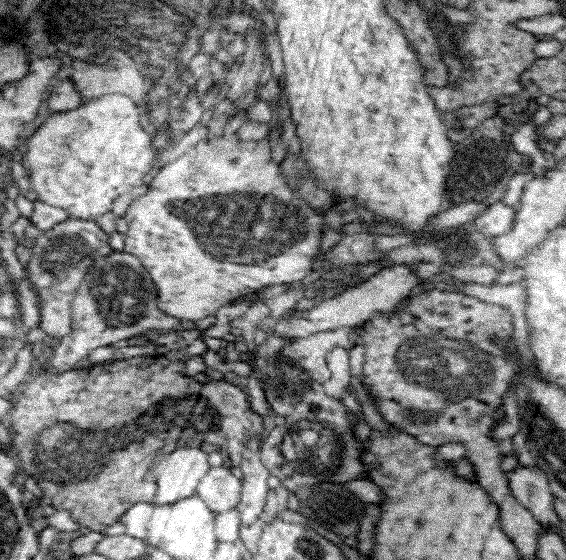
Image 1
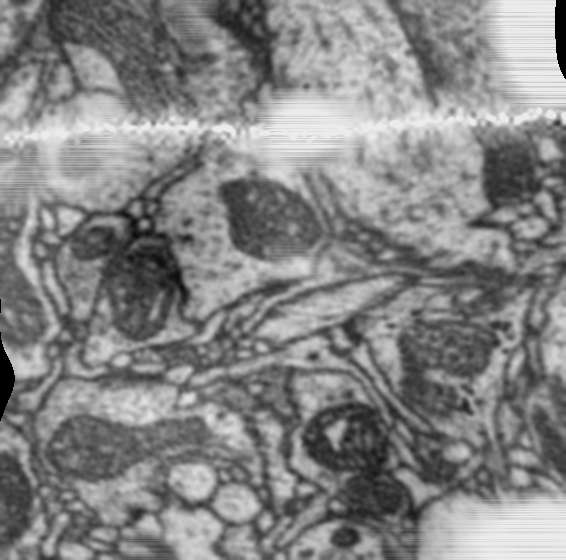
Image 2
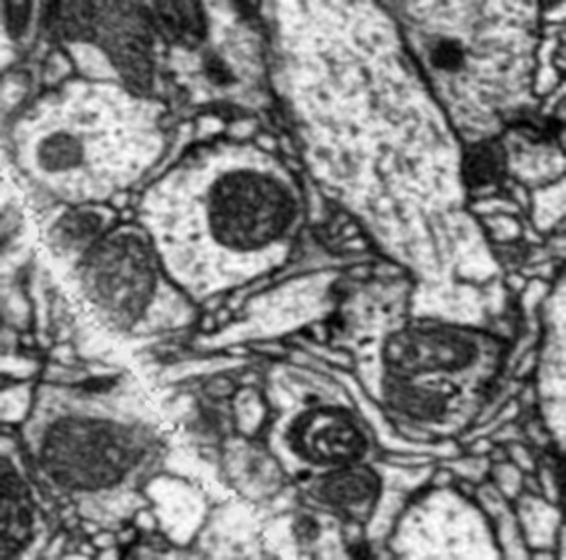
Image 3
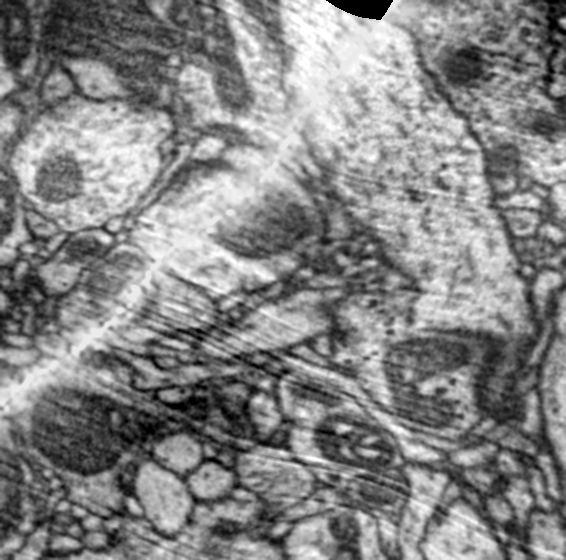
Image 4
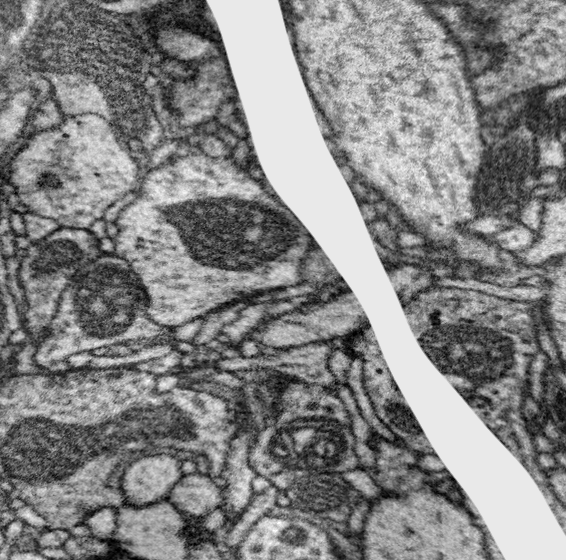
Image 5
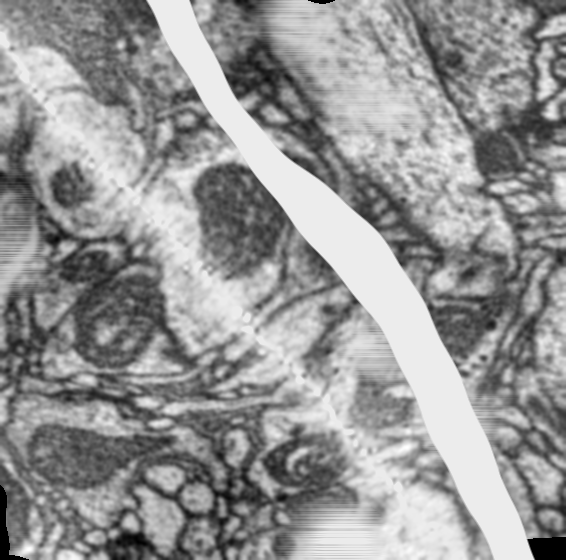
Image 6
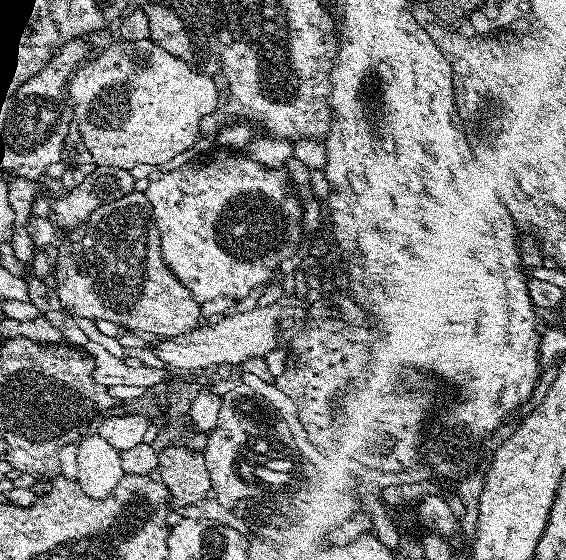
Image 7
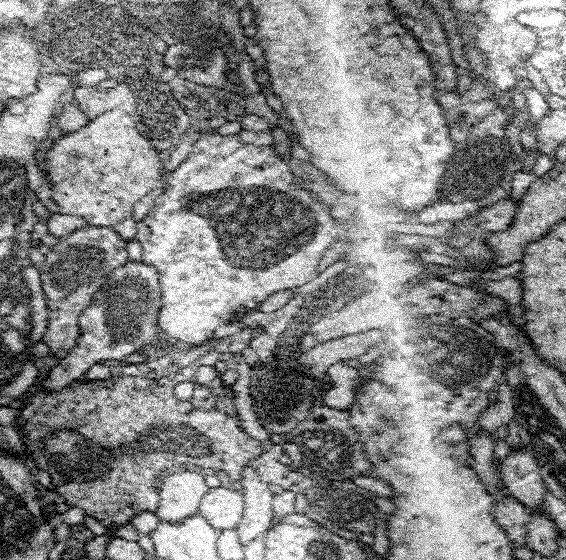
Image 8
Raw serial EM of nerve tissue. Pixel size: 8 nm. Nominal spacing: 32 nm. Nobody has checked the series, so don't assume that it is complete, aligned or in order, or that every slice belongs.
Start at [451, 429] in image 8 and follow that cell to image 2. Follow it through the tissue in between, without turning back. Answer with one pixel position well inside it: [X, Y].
[456, 453]

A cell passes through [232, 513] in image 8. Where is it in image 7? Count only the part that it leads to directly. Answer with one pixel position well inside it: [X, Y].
[142, 460]

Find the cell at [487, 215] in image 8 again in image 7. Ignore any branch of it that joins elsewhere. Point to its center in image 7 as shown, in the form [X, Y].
[546, 295]

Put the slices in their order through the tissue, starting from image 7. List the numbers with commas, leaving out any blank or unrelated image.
7, 4, 3, 6, 2, 5, 1, 8

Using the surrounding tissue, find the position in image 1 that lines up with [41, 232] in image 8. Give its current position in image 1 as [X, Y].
[24, 224]

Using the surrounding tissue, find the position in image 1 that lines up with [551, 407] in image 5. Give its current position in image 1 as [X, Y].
[524, 420]

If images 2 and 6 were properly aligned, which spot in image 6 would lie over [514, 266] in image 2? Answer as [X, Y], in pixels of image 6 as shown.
[510, 239]

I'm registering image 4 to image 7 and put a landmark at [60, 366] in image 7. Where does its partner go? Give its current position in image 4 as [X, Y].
[88, 377]

